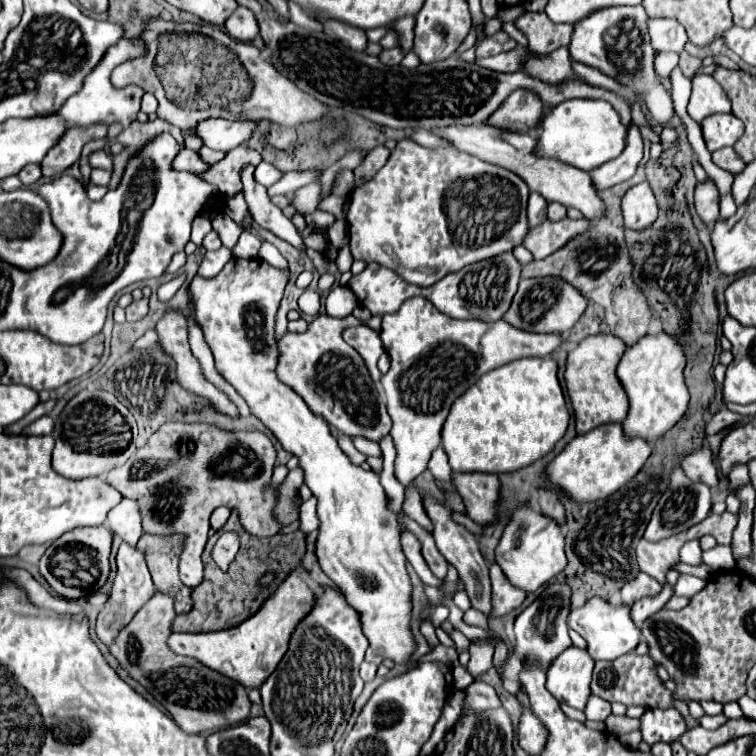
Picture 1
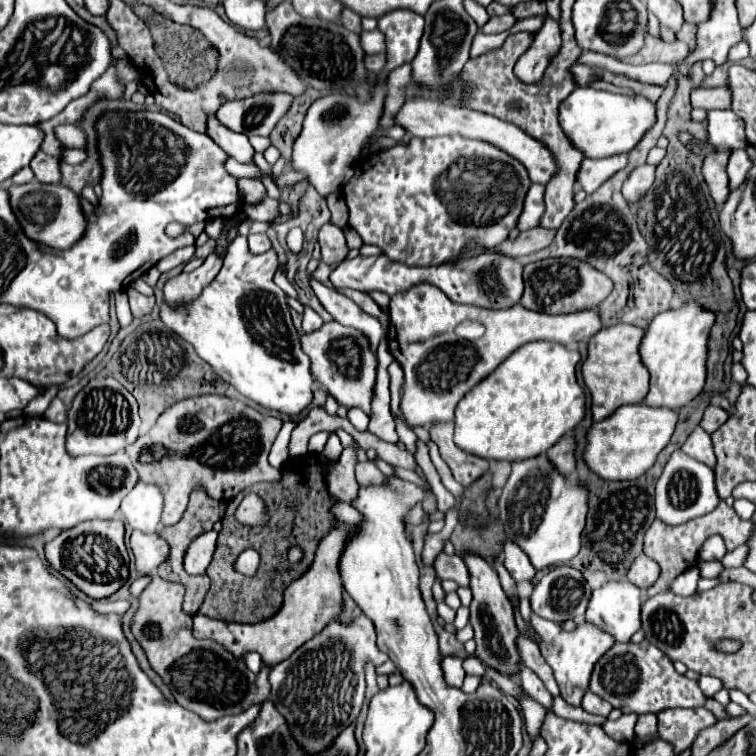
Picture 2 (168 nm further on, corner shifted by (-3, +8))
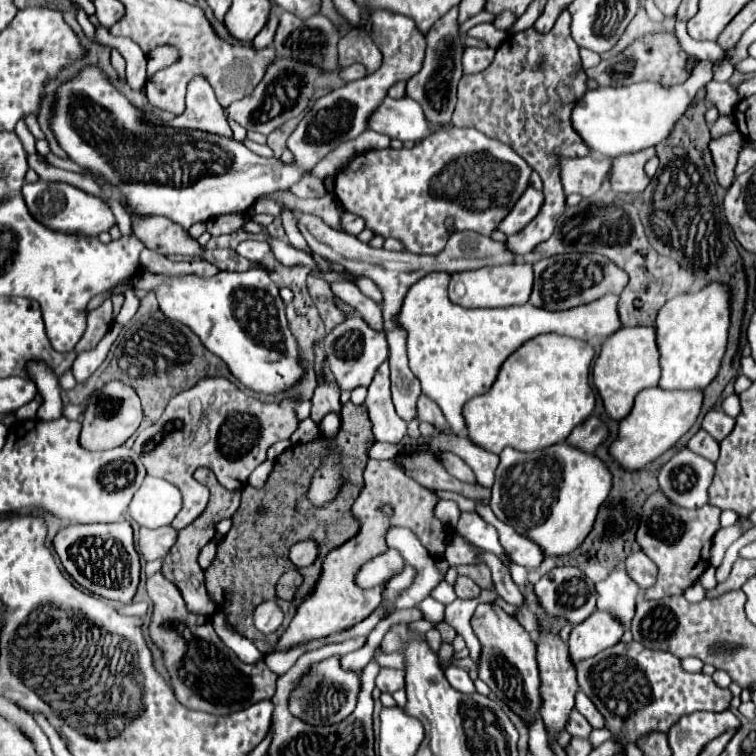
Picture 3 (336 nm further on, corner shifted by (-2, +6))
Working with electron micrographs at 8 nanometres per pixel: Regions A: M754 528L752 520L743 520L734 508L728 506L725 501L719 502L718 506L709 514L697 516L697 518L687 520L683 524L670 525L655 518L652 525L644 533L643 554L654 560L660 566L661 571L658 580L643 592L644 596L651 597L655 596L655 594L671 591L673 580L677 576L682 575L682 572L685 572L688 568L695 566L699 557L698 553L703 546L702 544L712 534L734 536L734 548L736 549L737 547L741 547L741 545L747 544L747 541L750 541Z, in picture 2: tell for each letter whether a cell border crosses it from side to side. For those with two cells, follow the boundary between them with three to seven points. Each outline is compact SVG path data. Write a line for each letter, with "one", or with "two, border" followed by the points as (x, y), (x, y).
A: one

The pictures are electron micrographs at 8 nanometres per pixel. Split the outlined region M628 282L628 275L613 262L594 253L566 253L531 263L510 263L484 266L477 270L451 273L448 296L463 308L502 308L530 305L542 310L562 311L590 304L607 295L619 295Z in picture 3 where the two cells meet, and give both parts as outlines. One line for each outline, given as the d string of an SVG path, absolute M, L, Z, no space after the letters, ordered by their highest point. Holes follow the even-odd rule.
M566 253L539 259L532 264L534 281L528 303L542 310L562 311L590 304L607 295L619 295L628 275L613 262L594 253Z
M510 263L484 266L477 270L451 273L448 296L451 302L463 308L502 308L528 303L532 292L534 273L531 263Z

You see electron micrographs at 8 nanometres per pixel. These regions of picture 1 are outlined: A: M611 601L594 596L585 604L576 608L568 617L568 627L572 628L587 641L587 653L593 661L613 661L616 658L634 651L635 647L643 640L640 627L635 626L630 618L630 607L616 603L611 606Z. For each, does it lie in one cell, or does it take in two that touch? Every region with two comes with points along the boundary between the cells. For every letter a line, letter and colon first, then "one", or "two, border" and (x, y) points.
A: one

